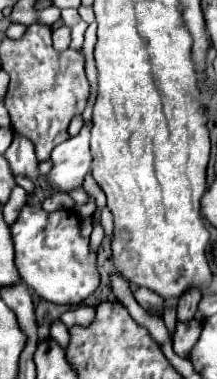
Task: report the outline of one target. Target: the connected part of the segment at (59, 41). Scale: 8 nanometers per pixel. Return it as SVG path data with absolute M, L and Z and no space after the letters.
M60 27L54 31L54 49L56 51L64 51L70 45L70 29L68 27Z

